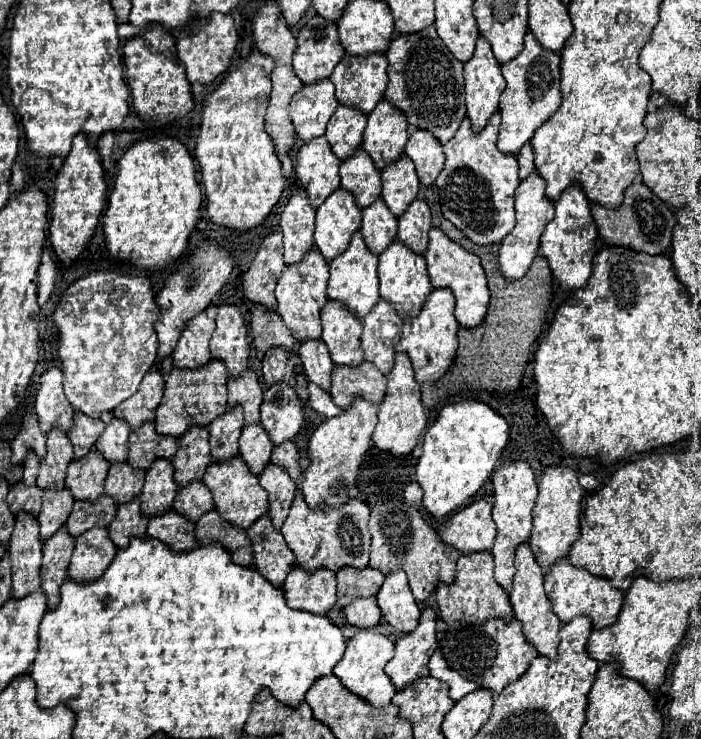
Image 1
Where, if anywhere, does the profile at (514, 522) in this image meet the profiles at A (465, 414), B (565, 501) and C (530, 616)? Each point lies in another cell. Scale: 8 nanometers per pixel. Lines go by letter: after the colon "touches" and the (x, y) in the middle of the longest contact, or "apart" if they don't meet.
A: touches (494, 468)
B: touches (533, 508)
C: touches (514, 563)

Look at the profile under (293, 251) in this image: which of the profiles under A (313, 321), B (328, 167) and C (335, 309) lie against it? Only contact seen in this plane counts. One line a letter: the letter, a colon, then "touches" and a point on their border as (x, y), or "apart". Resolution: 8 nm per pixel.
A: touches (301, 258)
B: touches (307, 197)
C: apart

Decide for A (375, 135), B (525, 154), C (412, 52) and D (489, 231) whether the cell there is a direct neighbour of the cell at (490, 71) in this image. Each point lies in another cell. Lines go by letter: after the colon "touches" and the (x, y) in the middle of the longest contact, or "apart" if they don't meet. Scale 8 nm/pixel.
A: apart
B: apart
C: touches (464, 89)
D: touches (484, 123)

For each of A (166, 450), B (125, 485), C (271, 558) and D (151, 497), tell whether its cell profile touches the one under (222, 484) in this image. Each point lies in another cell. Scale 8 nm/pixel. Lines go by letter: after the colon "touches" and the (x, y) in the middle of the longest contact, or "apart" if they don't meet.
A: apart
B: apart
C: touches (257, 519)
D: apart

